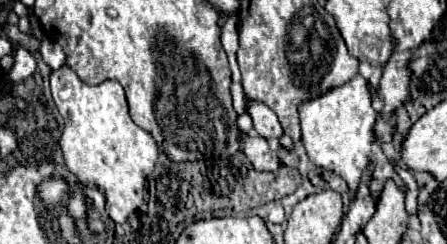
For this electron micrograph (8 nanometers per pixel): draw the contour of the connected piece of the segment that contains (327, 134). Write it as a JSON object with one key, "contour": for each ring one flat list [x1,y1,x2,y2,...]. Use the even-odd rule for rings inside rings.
{"contour":[[360,73,352,77,348,83,334,87,316,99,300,103,298,113,300,113,300,125,302,125,302,143,306,147,310,161,322,169,338,173,348,183,350,193,358,189,362,171,366,169,370,161,376,163,374,177,370,183,374,197,380,195,384,181,390,177,400,187,404,187,404,183,400,181,400,177,394,173,392,165,384,157,378,141,374,139,372,129,376,123,376,111,372,109,372,103,370,103,370,85]]}

